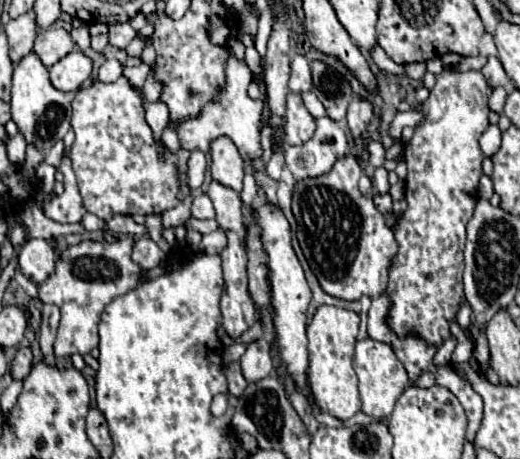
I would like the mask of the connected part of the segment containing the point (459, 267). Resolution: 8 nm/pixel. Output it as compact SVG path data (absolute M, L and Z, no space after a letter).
M444 69L438 75L438 81L434 85L434 89L430 91L430 97L424 103L418 103L414 109L418 109L424 115L424 121L418 123L414 127L414 137L406 143L404 147L404 161L408 163L408 177L406 177L406 201L408 201L408 209L404 211L404 215L400 217L400 221L396 223L396 241L398 241L398 255L394 257L392 269L390 269L390 281L386 287L386 293L392 299L392 309L390 309L390 329L398 331L398 335L404 335L406 331L418 331L418 335L422 335L422 339L426 339L428 343L438 343L442 345L444 339L452 337L450 329L448 329L448 321L452 317L456 317L458 305L464 301L464 287L462 287L462 271L464 271L464 255L462 255L462 247L466 241L466 223L474 211L474 203L476 203L476 193L478 193L478 179L482 175L482 149L480 149L480 135L488 129L488 83L484 79L484 75L480 71L456 71L456 69Z

